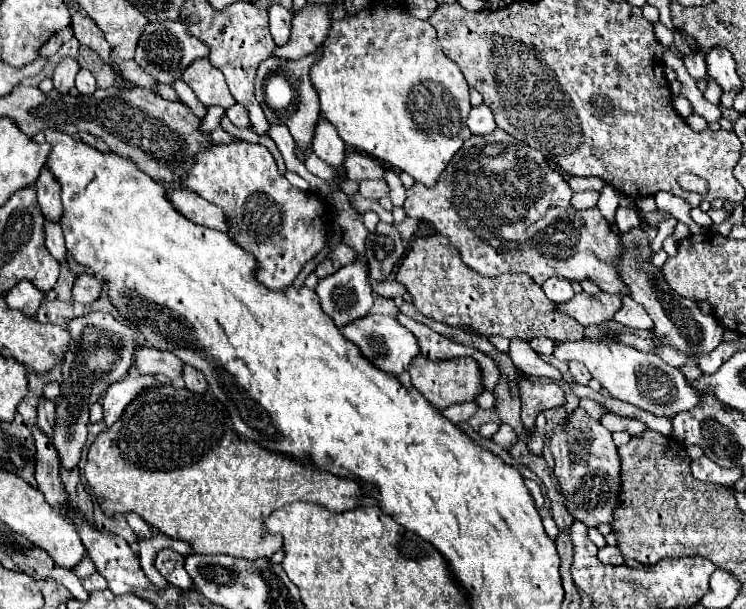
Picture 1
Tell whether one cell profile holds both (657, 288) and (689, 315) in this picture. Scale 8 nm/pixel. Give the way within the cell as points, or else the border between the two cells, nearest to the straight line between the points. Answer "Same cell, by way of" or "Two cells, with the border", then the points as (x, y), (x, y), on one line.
Same cell, by way of (669, 306)

